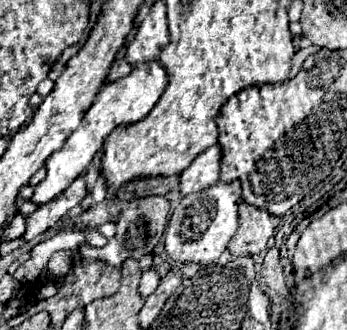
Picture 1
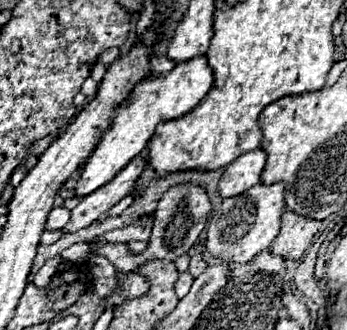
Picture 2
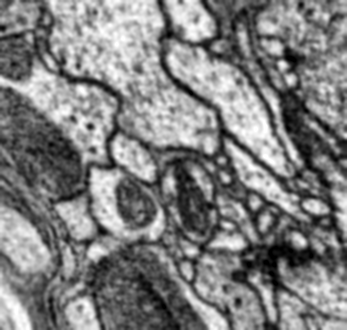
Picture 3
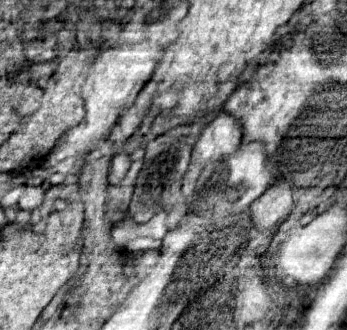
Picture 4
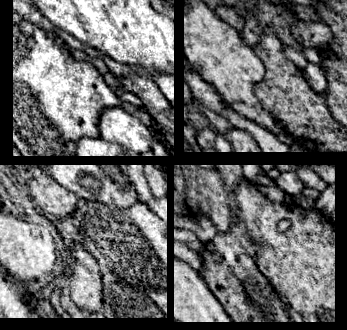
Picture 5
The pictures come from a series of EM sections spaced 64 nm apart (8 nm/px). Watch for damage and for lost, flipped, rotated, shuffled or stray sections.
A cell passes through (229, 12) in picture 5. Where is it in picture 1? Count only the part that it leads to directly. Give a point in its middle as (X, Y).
(121, 69)

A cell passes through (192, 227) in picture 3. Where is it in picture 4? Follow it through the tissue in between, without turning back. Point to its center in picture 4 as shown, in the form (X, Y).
(168, 159)

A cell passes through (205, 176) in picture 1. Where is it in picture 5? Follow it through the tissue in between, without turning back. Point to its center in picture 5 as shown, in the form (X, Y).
(116, 127)

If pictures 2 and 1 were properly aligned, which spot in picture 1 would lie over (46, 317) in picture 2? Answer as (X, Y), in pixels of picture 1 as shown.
(12, 319)

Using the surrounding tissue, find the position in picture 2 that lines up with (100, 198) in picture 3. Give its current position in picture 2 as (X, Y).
(272, 212)

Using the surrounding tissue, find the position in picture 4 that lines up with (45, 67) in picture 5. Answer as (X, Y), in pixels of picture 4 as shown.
(295, 68)

